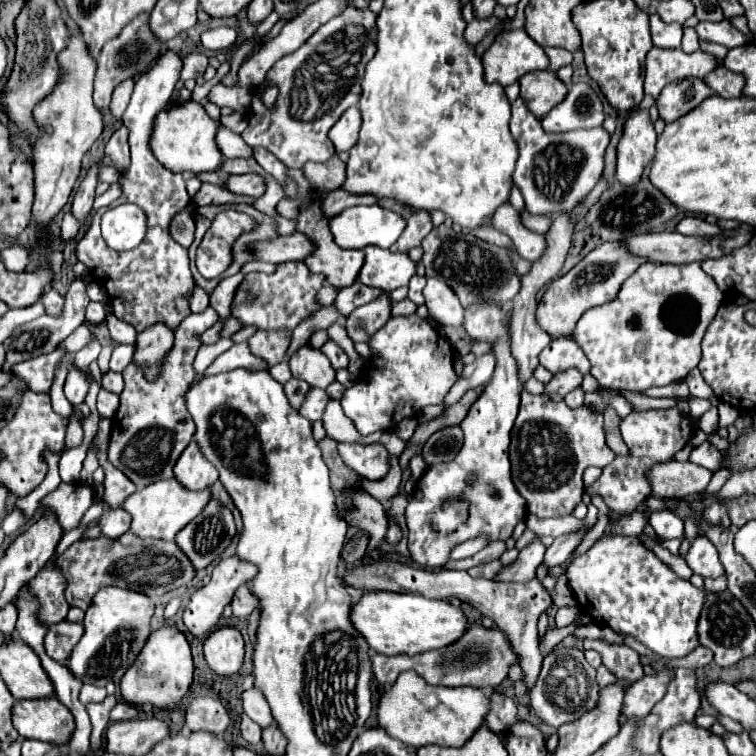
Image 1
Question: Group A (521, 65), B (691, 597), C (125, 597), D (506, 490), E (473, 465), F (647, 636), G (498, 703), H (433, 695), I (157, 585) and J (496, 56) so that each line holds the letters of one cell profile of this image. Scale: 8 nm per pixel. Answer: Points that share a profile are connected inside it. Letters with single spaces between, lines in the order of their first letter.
A J
B F
C
D E
G
H
I

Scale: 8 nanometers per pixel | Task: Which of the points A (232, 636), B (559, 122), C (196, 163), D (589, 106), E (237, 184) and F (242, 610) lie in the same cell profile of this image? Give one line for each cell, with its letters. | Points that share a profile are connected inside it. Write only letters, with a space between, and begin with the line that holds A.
A
B D
C
E
F

